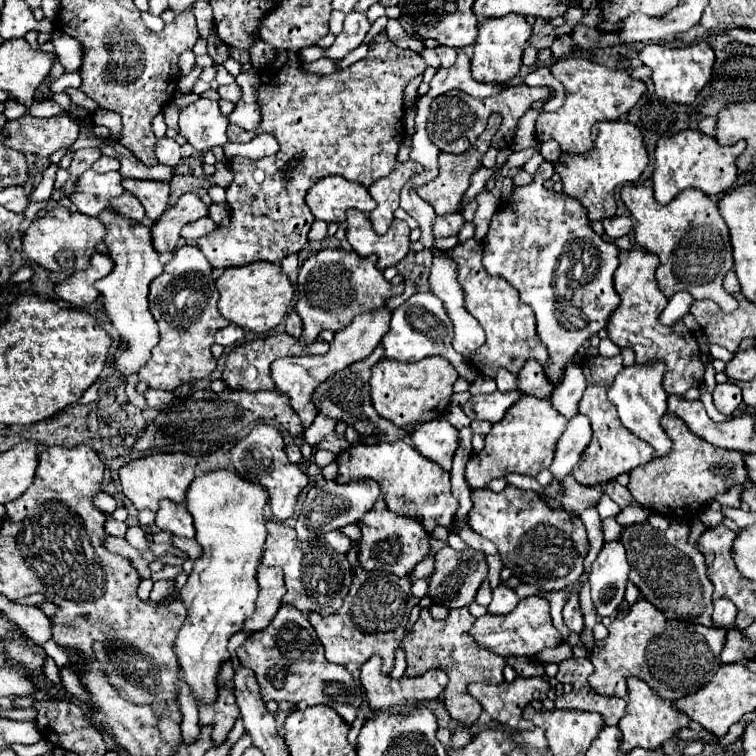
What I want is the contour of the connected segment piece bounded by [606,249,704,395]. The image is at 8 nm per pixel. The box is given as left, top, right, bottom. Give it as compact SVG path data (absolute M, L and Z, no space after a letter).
M628 249L620 251L620 265L614 271L614 289L620 295L620 305L610 313L606 331L610 341L618 347L630 347L636 353L636 363L642 365L642 349L654 349L656 361L666 363L664 371L664 391L668 395L684 395L692 387L702 385L704 365L700 361L700 349L692 333L686 329L684 323L676 323L672 327L660 325L658 317L666 307L666 297L660 293L656 283L656 267L658 257L646 249Z

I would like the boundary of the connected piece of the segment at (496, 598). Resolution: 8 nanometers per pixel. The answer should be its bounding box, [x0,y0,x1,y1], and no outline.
[488,585,520,615]

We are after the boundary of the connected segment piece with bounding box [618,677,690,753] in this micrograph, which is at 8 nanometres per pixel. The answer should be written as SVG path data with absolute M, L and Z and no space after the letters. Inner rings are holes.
M628 677L628 705L626 713L620 719L618 727L622 731L622 741L620 741L620 751L628 753L634 747L644 747L644 749L658 749L666 739L672 739L674 733L680 727L688 725L688 717L680 713L672 701L662 699L656 695L642 679L638 677Z

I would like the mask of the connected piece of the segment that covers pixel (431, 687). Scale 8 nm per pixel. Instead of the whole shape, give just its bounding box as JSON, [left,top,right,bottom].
[360,655,448,711]

